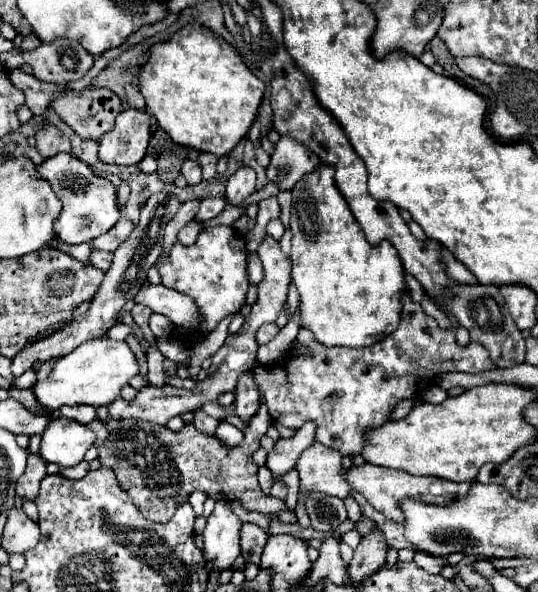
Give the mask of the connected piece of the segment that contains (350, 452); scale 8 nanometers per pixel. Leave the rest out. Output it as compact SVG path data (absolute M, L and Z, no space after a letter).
M408 290L400 300L400 326L368 348L324 348L312 338L310 330L300 328L296 342L310 350L308 354L294 350L290 358L286 354L272 366L258 362L250 374L272 420L288 428L300 428L306 420L312 420L318 426L316 440L320 444L338 450L342 456L356 456L366 444L366 432L382 426L398 400L414 400L428 380L444 372L478 374L498 368L488 358L484 346L476 342L460 346L454 328L438 328L436 322L422 312L420 304L412 300Z

